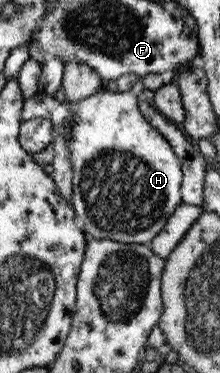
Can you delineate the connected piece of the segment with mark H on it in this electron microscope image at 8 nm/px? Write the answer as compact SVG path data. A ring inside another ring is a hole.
M139 78L129 91L108 92L103 89L75 103L65 103L59 97L51 101L47 119L51 122L54 136L68 141L71 178L71 205L77 219L83 223L84 233L95 239L107 239L124 244L148 244L165 225L173 209L181 204L179 183L181 168L179 158L172 153L171 145L143 117L138 109L137 98L143 91Z

